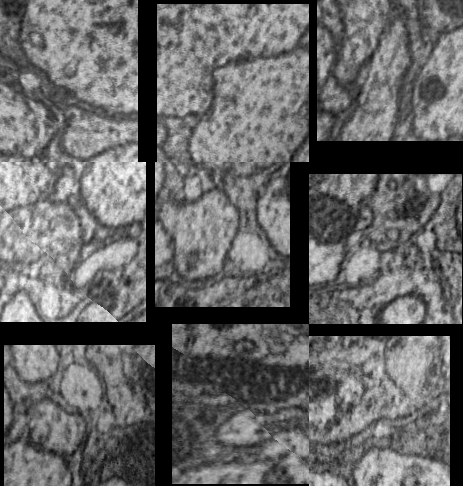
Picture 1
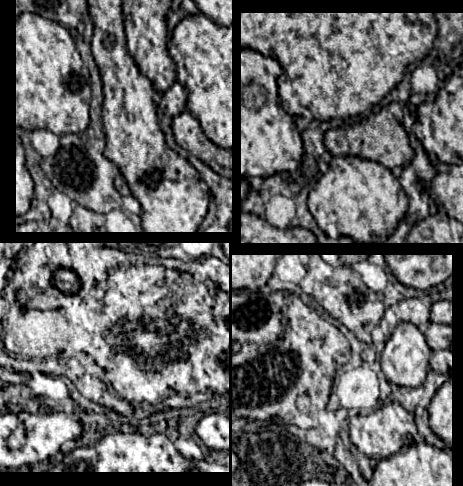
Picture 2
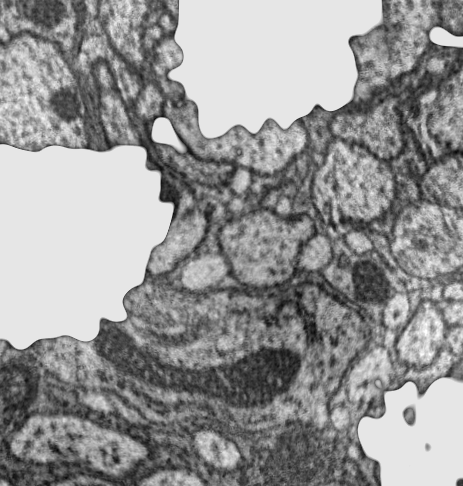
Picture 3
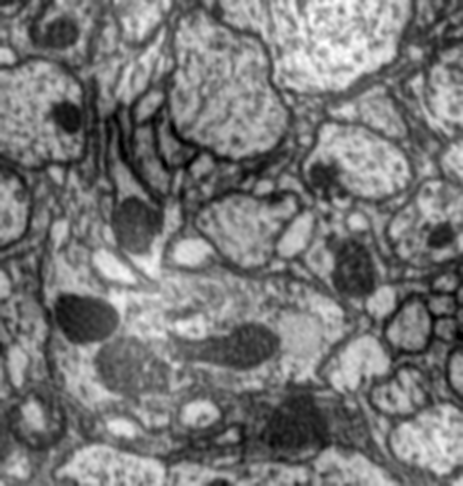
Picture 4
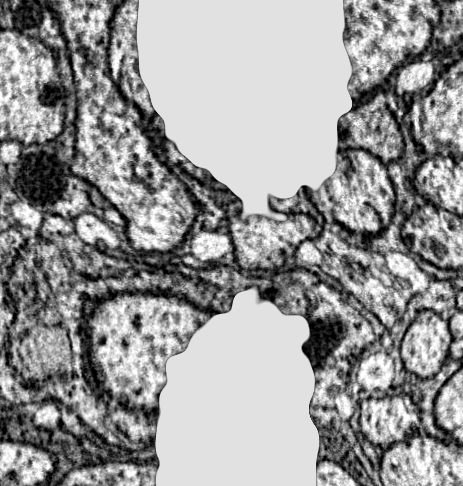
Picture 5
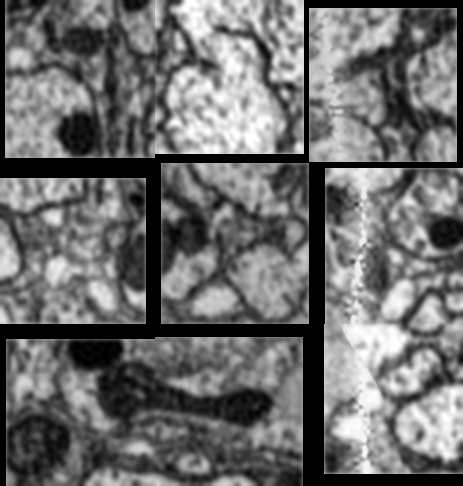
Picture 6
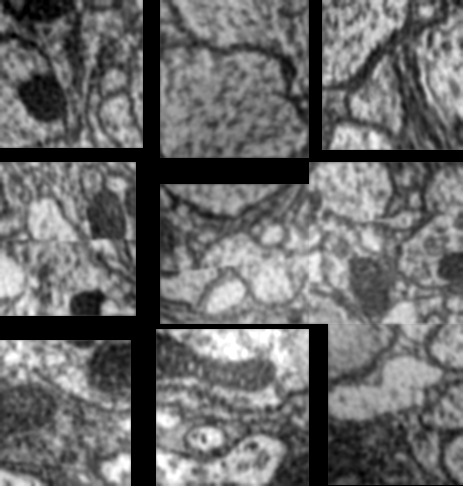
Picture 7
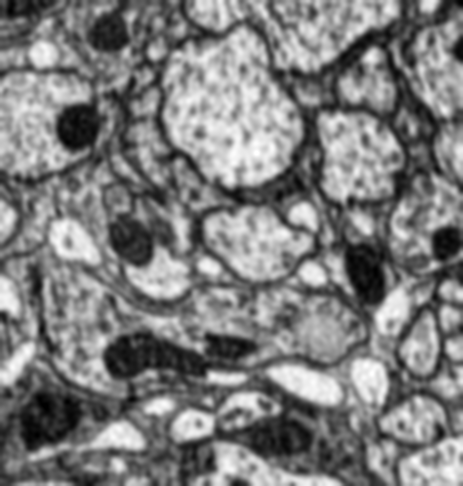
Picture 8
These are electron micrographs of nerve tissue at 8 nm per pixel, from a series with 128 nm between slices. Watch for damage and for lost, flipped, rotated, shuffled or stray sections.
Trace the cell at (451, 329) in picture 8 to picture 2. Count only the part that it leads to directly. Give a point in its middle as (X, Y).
(439, 336)

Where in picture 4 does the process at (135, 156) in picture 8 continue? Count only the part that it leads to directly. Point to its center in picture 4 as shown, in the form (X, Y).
(144, 149)

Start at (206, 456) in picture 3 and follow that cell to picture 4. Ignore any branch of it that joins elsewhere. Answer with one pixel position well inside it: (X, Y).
(198, 414)

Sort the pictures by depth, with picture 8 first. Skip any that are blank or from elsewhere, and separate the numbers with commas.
8, 7, 6, 4, 3, 1, 2, 5

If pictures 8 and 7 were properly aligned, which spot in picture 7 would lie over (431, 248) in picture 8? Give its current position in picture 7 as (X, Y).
(441, 268)

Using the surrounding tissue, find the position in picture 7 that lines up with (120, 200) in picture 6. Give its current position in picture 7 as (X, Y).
(93, 140)

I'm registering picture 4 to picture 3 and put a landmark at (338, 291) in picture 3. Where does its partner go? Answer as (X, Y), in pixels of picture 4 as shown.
(317, 278)

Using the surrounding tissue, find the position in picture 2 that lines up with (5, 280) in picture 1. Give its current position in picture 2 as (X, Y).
(424, 311)

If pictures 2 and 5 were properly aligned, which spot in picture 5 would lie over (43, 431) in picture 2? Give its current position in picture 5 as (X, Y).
(46, 458)

